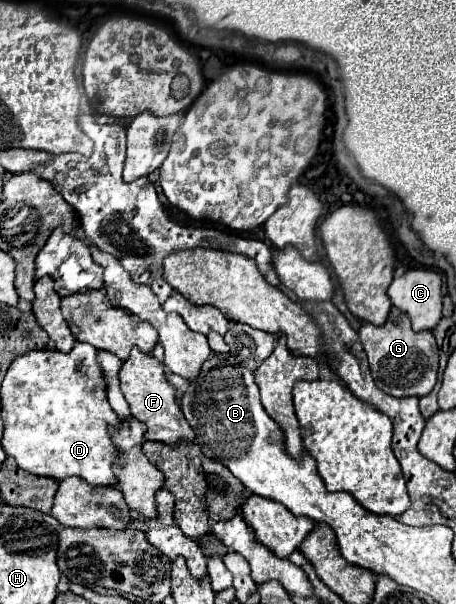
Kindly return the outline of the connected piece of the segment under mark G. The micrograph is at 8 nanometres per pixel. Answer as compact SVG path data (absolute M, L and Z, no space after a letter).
M391 308L389 318L383 326L365 322L359 330L359 340L367 352L369 368L379 390L397 398L421 398L433 390L439 370L439 346L431 332L413 332L409 316L405 316L405 312Z

